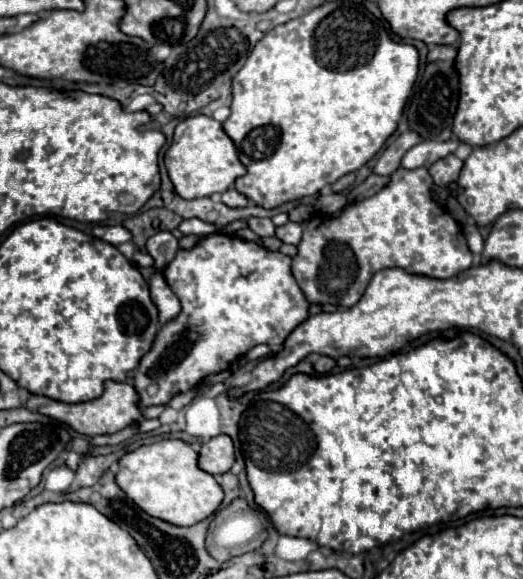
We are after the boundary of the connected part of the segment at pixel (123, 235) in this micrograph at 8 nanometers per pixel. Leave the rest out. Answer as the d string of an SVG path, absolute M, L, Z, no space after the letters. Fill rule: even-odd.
M95 226L93 236L101 238L113 246L119 246L119 244L131 240L131 232L125 226Z

